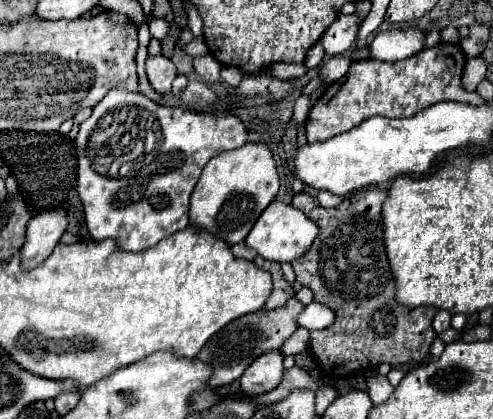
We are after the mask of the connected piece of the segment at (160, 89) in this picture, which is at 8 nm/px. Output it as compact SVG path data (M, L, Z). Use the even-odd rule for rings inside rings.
M148 56L146 74L148 74L150 86L158 94L168 94L172 88L172 82L176 78L176 66L166 56Z

